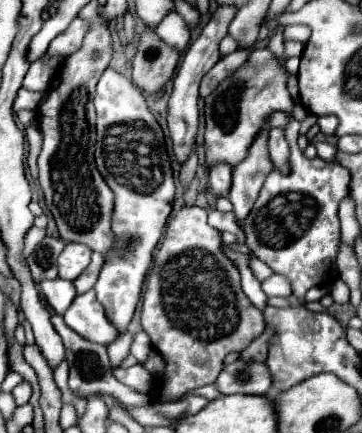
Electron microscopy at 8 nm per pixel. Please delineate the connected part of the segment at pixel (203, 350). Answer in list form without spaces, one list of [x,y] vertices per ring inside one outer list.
[[[184,205],[166,223],[164,241],[158,245],[152,269],[146,275],[140,323],[150,335],[154,349],[164,357],[166,363],[162,377],[156,381],[160,401],[174,401],[192,389],[214,383],[222,371],[224,357],[230,351],[242,351],[266,329],[262,313],[240,289],[240,273],[222,253],[222,233],[206,223],[206,209]]]

